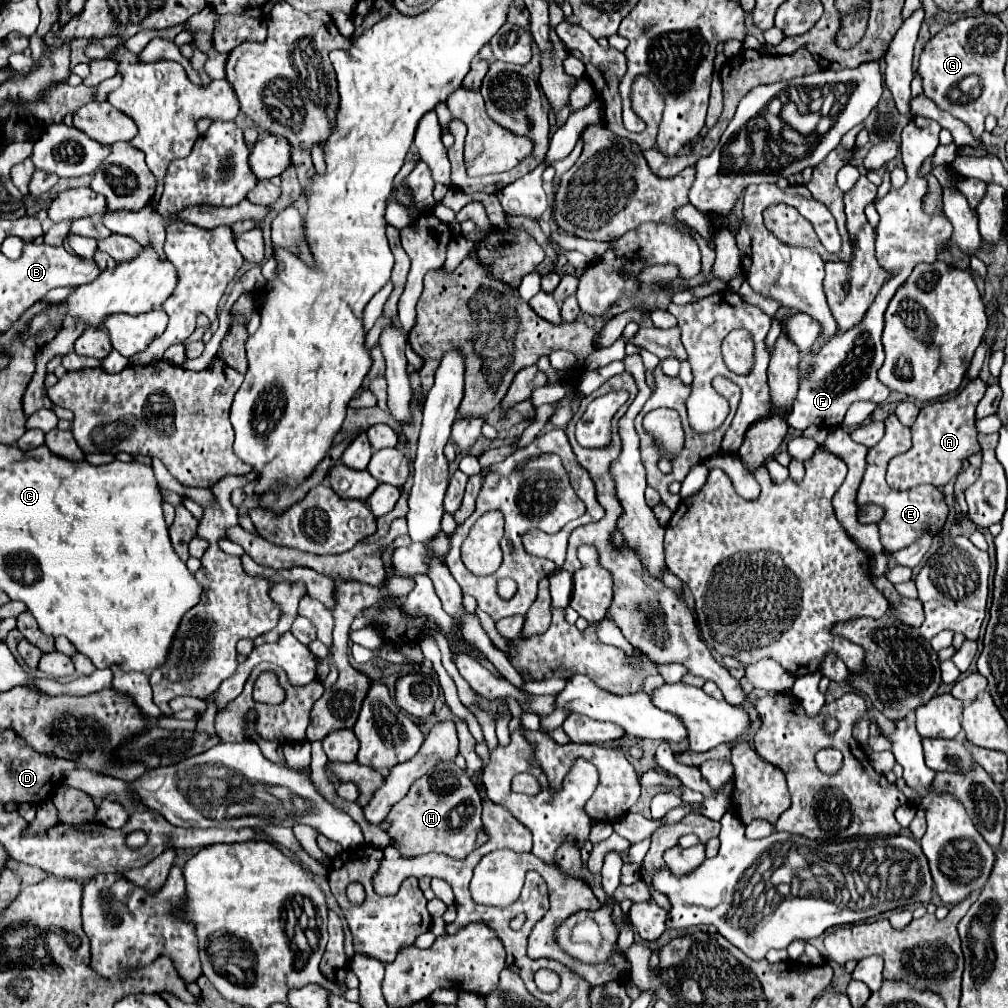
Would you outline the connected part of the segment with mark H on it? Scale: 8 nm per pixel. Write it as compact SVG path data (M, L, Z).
M442 761L434 765L430 773L414 781L402 801L390 809L386 821L390 823L386 833L392 839L392 847L404 857L418 857L436 851L460 859L486 841L480 821L478 791L472 779L454 761Z

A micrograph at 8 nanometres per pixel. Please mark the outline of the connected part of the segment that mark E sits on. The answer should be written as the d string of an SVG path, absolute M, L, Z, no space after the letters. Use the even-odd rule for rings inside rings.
M890 415L886 421L886 435L882 437L882 441L874 447L868 449L868 467L866 473L862 477L858 495L856 495L856 505L858 509L862 509L864 505L878 505L882 509L886 509L886 517L882 517L882 521L878 521L878 529L880 529L880 541L884 551L894 553L898 549L904 549L908 545L912 545L914 541L918 541L918 537L922 537L922 533L930 533L932 537L938 537L944 531L944 523L948 519L948 505L944 503L944 495L938 491L938 487L914 487L907 491L896 491L888 487L884 475L886 475L886 465L888 461L897 455L906 453L912 445L910 439L910 429L904 427L896 415Z

